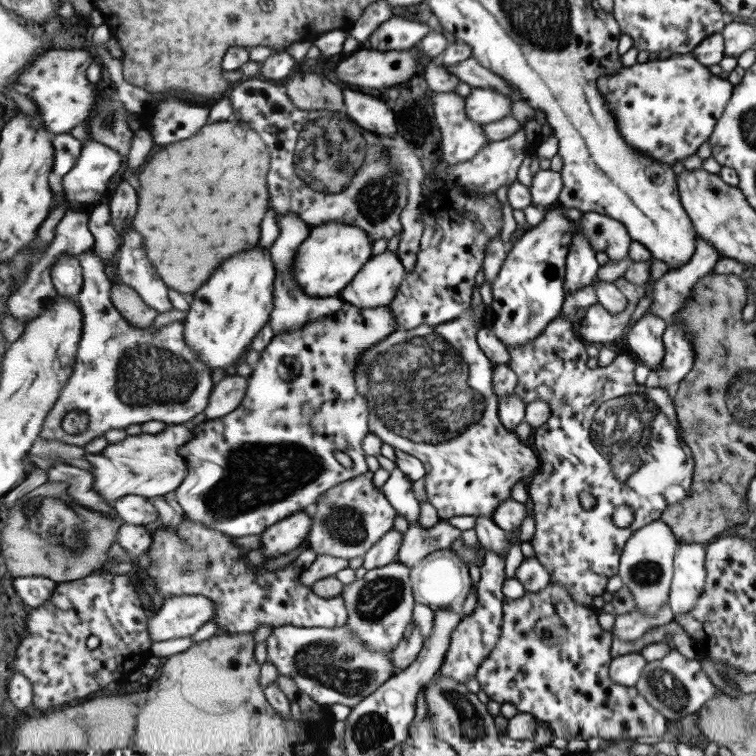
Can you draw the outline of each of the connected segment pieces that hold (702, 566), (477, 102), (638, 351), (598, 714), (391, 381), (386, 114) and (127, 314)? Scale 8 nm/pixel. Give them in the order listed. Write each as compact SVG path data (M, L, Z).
M698 542L680 543L669 600L675 614L683 616L693 610L698 598L704 593L708 579L706 548L707 544Z
M472 88L466 97L468 117L486 125L511 115L515 99L495 89Z
M645 312L642 317L633 325L625 338L625 350L634 353L640 363L646 365L651 371L657 374L661 370L666 355L664 345L664 334L669 323L659 318L652 312Z
M549 583L542 591L531 592L526 591L519 599L504 599L504 617L503 632L497 646L491 651L491 654L481 663L477 671L476 678L480 684L480 688L493 701L498 704L509 702L514 704L518 713L528 712L533 714L540 722L546 722L553 729L553 732L559 738L569 740L591 740L591 738L603 738L605 740L630 740L641 738L641 736L663 736L670 726L670 721L665 718L656 708L653 708L644 696L638 691L638 688L619 684L612 679L610 669L614 657L611 656L611 644L613 644L613 636L611 631L603 630L599 624L598 609L579 604L570 593L570 590L559 583Z
M477 287L473 288L473 302L459 318L450 320L449 322L428 325L424 324L414 329L405 329L404 331L395 331L391 336L388 336L382 342L378 342L376 346L372 346L370 350L366 350L362 354L362 360L356 368L357 384L360 388L360 393L368 398L370 411L370 429L371 433L375 433L381 437L384 443L394 446L395 449L404 450L417 458L420 458L427 469L425 476L426 495L429 498L429 502L437 508L438 516L441 520L449 520L455 516L487 516L493 517L497 512L499 506L511 498L511 490L513 486L524 480L523 486L527 488L532 476L537 474L537 471L541 466L541 459L538 452L527 444L521 442L517 438L515 431L506 428L500 417L500 399L494 393L493 377L495 364L491 363L491 360L485 356L485 352L479 348L477 344L477 330L478 324L476 323L475 311L476 306L481 303L481 294Z
M344 90L346 112L351 119L355 118L363 128L369 128L371 132L377 132L381 136L391 136L397 132L397 116L393 110L379 98L355 92L355 90Z
M121 282L112 285L112 301L120 313L132 324L139 328L155 324L159 316L156 308L150 307L132 286Z

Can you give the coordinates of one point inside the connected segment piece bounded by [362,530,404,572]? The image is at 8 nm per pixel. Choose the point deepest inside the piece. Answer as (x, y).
(386, 551)

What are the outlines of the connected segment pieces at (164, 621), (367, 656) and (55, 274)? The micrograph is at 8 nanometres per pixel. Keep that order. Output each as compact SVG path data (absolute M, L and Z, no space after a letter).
M203 595L170 596L150 619L154 642L193 637L216 615L216 602Z
M292 625L278 627L265 643L267 658L279 667L280 676L293 678L301 690L323 706L344 704L353 709L370 694L381 688L396 670L393 667L394 660L390 651L373 654L359 637L353 636L353 630L347 625L341 628L300 628Z
M73 255L60 256L52 266L52 279L58 296L78 302L84 283L84 268L80 258Z

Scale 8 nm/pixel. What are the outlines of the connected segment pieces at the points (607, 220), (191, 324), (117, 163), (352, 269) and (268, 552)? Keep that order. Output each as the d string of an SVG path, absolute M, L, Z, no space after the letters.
M599 212L582 213L576 236L579 233L585 233L593 248L597 252L605 252L612 263L618 263L630 256L630 245L634 240L630 238L628 228L620 220Z
M257 246L227 260L213 278L190 297L190 310L185 318L186 339L212 370L224 368L230 373L239 362L243 362L253 338L272 318L276 278L272 252Z
M87 140L81 157L73 167L73 170L60 178L60 184L64 186L66 200L73 208L89 209L96 203L107 199L116 179L118 179L125 168L125 160L126 158L121 153L111 149L108 145Z
M330 222L311 229L309 238L296 254L293 272L298 280L297 284L309 296L340 296L374 256L374 238L360 226L340 222Z
M304 511L275 524L261 535L265 555L269 559L275 559L299 548L309 537L311 528L313 517Z

